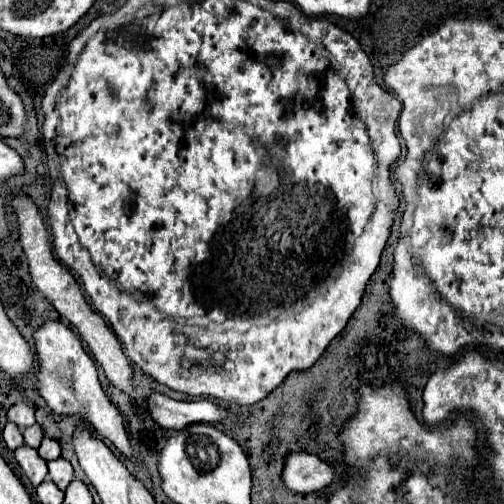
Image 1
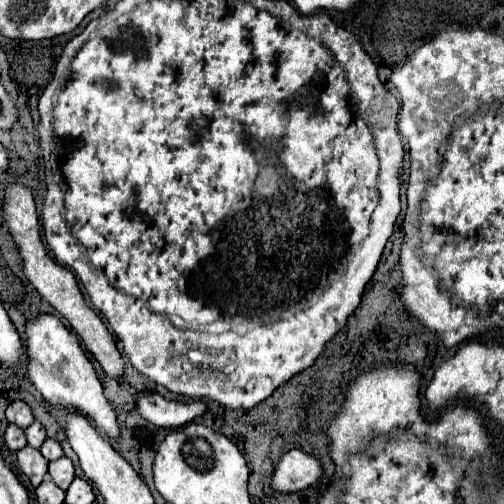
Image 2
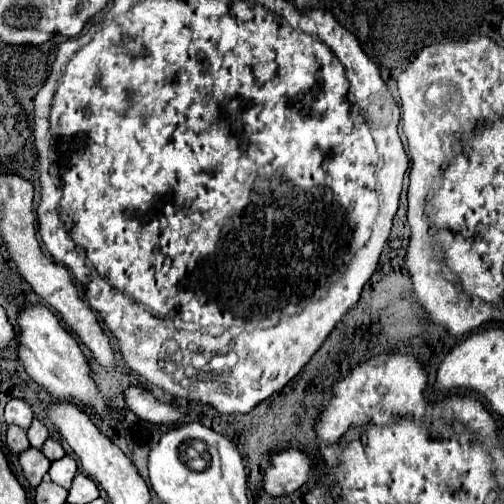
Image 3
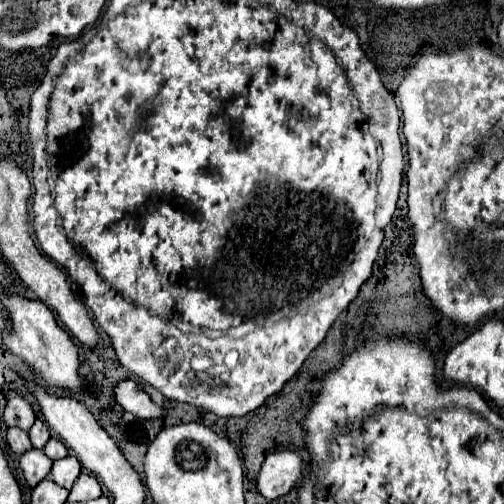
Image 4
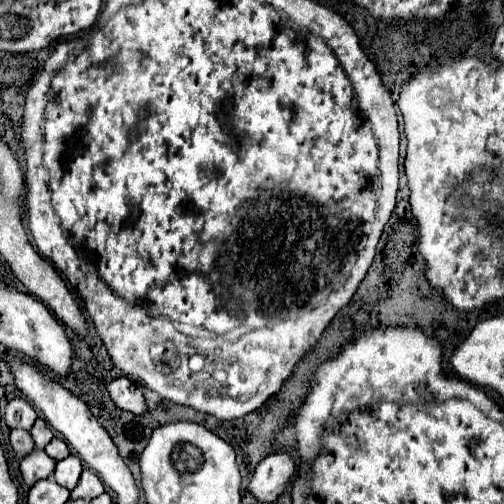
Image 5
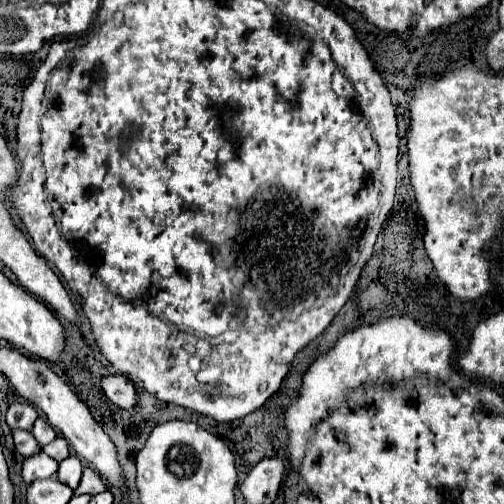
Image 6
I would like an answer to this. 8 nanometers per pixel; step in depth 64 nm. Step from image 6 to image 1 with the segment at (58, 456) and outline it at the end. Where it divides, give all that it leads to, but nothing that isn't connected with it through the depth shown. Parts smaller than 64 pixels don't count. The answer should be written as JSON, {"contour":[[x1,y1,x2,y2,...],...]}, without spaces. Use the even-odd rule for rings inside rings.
{"contour":[[44,438,40,448,38,448,38,454,44,458,44,460,56,460,60,456,60,446,56,440,52,438]]}

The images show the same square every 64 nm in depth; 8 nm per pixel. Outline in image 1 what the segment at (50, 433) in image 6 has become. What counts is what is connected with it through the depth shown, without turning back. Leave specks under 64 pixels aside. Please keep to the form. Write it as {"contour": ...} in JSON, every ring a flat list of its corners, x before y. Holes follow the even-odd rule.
{"contour":[[34,424,34,426,24,430,24,444,30,446,30,448,38,448,40,442,42,442,42,436,44,436,42,428,38,424]]}

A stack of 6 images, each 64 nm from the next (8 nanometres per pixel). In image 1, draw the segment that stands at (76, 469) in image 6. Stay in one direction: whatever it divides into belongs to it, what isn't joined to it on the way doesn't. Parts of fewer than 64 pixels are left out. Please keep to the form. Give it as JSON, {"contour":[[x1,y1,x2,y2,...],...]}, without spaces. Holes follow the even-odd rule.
{"contour":[[64,458,50,460,50,462,48,462,48,474,50,474,50,480,52,480,60,490,66,490,66,486,72,482,72,466,70,466,70,462,64,460]]}

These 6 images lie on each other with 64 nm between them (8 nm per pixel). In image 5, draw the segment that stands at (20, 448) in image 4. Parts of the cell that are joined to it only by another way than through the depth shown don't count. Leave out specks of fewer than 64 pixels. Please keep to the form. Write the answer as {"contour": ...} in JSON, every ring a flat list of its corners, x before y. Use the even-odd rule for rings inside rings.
{"contour":[[12,430,10,432,10,444,12,444,14,452,20,456,26,456,28,452,34,450,34,440,32,440,30,432,26,432,26,430]]}

